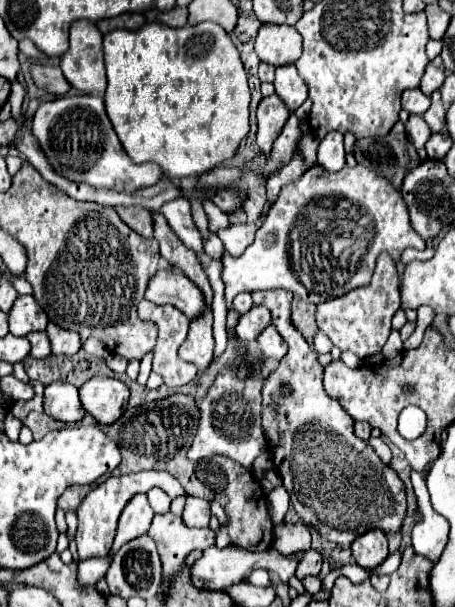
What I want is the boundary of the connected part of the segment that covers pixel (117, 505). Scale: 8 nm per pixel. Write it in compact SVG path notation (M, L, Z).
M135 472L135 474L127 474L127 476L119 476L119 478L111 476L103 484L93 488L87 494L87 498L83 498L83 502L77 508L79 528L77 528L77 536L75 538L77 538L79 560L87 560L87 558L93 558L93 556L105 556L111 550L111 544L113 544L113 538L115 538L115 530L117 530L117 520L119 520L125 504L129 502L129 498L133 498L137 492L149 492L153 486L159 486L171 498L185 496L183 486L167 472Z

